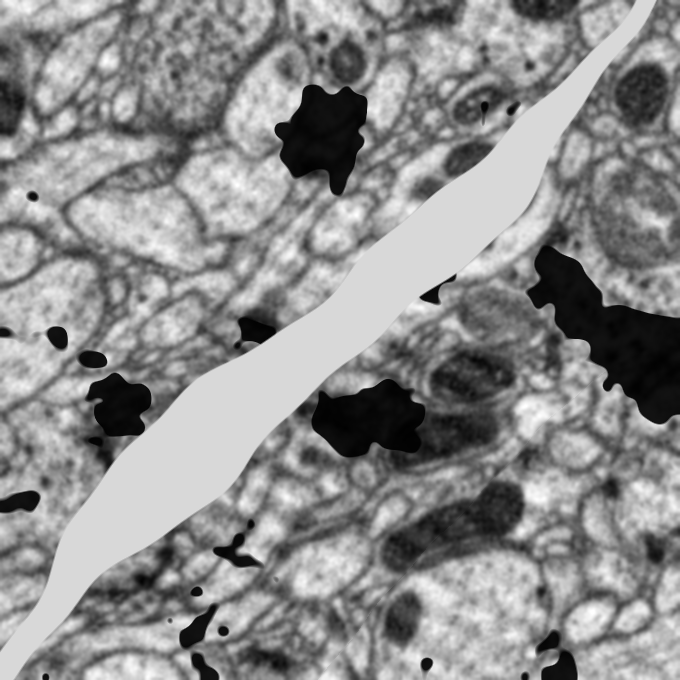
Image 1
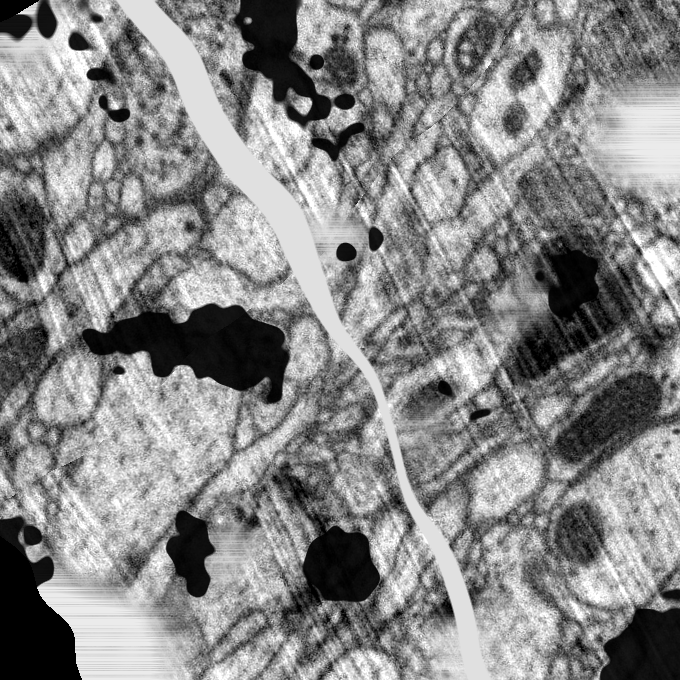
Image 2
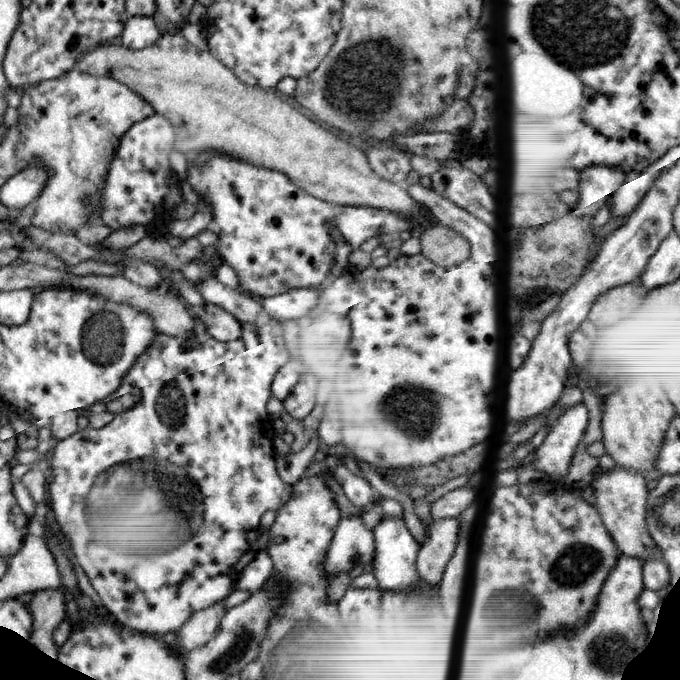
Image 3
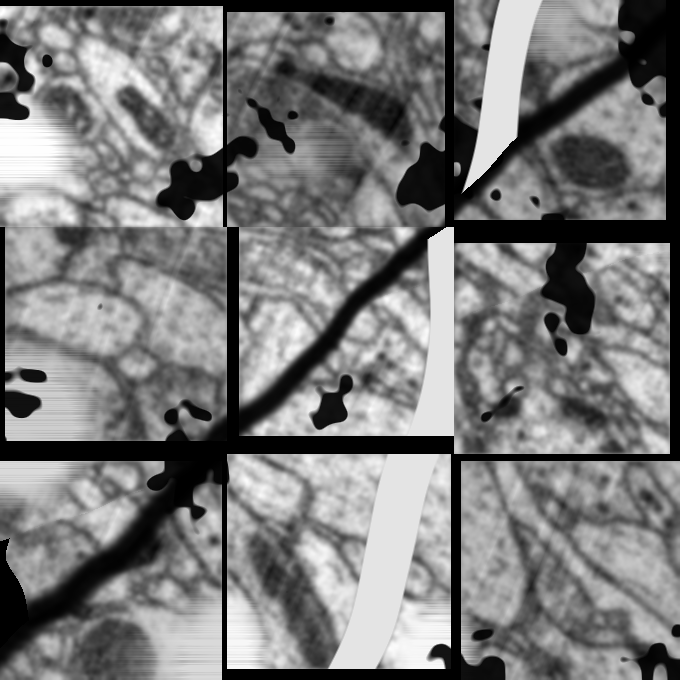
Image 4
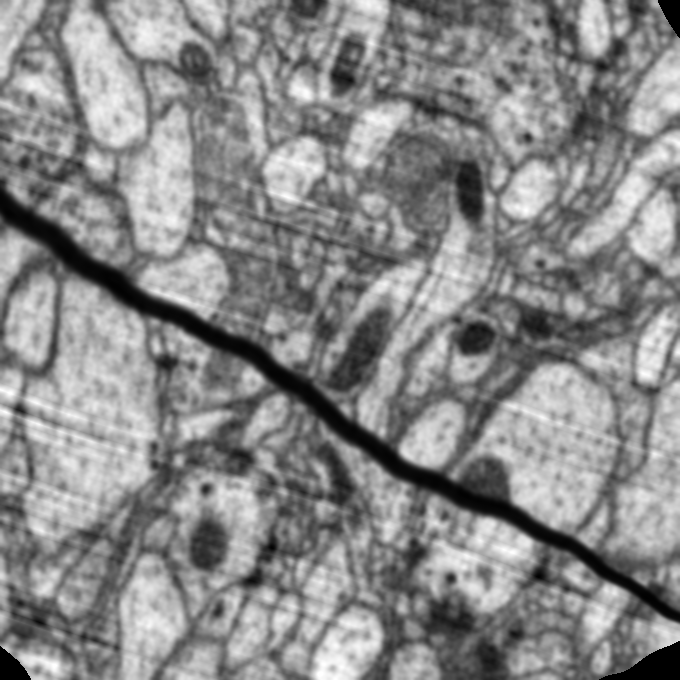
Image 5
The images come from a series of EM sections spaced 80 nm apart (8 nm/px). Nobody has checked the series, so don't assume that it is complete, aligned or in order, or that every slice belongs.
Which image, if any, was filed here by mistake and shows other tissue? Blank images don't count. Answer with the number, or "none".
3

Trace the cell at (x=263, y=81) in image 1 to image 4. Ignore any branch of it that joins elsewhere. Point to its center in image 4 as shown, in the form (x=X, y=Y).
(x=91, y=318)

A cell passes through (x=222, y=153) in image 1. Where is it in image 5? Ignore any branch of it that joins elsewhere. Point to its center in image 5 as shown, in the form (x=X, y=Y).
(x=157, y=180)

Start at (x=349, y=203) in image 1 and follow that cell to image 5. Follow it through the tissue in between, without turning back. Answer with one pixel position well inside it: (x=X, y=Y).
(x=293, y=168)

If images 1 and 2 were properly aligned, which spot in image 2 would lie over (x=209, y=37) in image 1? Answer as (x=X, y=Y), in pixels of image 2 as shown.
(x=173, y=112)

